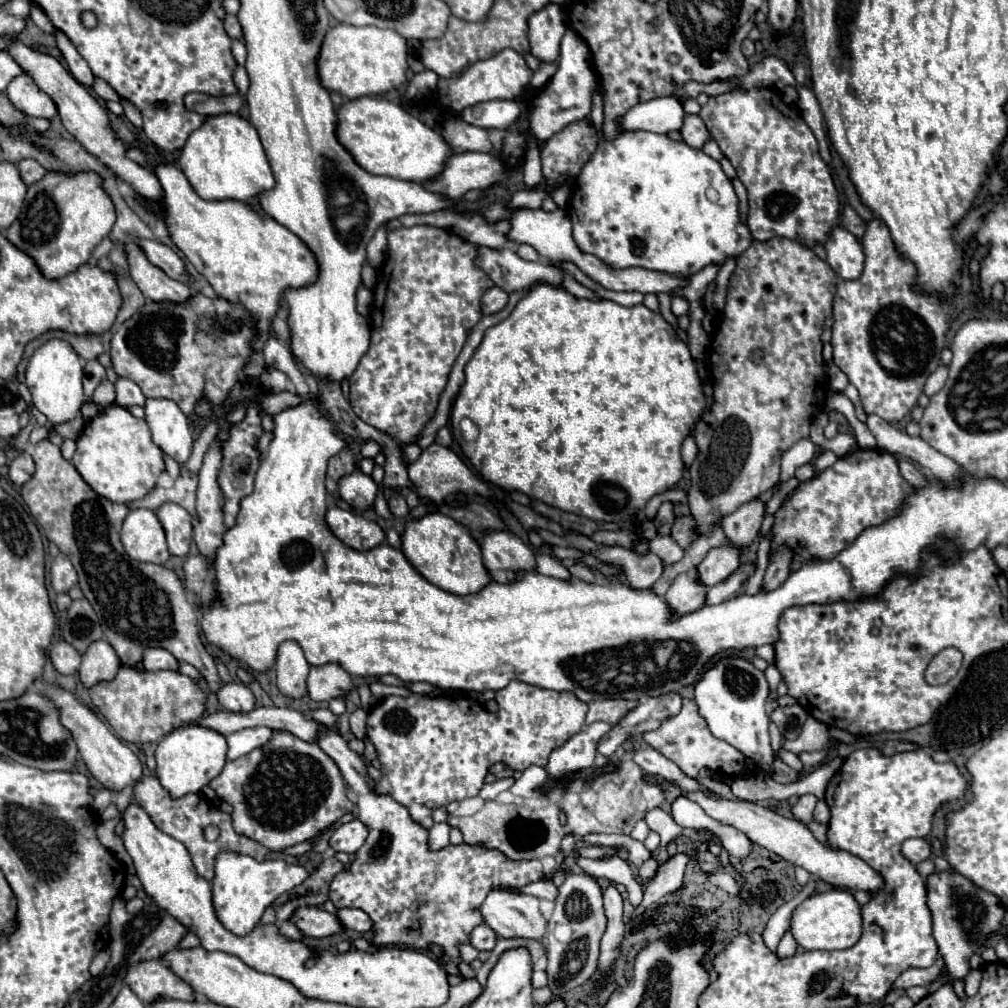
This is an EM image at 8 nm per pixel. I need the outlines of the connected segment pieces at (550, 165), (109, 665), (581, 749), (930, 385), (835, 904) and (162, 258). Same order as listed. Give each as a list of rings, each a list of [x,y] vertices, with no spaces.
[[[576,121],[564,127],[564,131],[556,133],[546,141],[542,149],[542,175],[546,183],[556,183],[560,175],[576,177],[580,167],[592,157],[598,145],[596,129],[590,121]]]
[[[98,639],[96,643],[90,643],[90,647],[86,649],[78,675],[86,687],[92,687],[98,681],[114,679],[118,667],[120,657],[112,649],[112,645],[106,639]]]
[[[592,723],[586,731],[572,735],[564,745],[556,747],[546,765],[548,777],[556,779],[556,775],[568,775],[568,771],[580,771],[580,767],[592,767],[596,761],[598,741],[610,729],[608,723]]]
[[[940,365],[940,367],[928,377],[928,381],[926,381],[926,385],[924,385],[924,393],[926,393],[928,397],[932,397],[936,391],[940,391],[940,389],[944,387],[946,379],[948,379],[948,369],[946,369],[944,365]]]
[[[826,891],[808,897],[800,903],[792,917],[792,933],[804,949],[848,949],[858,943],[862,935],[862,913],[852,893]]]
[[[138,239],[138,247],[144,251],[148,261],[152,265],[160,267],[168,277],[172,277],[176,281],[184,281],[184,283],[188,281],[188,273],[184,269],[184,263],[170,247],[162,245],[160,241],[150,241],[150,239]]]

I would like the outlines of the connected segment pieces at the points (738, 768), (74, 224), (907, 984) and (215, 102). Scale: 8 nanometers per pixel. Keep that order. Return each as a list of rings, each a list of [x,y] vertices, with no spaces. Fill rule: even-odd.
[[[684,699],[682,711],[676,717],[666,719],[656,731],[644,733],[644,739],[654,749],[658,749],[664,757],[672,759],[686,775],[692,775],[692,777],[696,777],[702,767],[708,767],[710,771],[716,771],[718,775],[724,775],[724,777],[734,777],[734,775],[746,773],[746,765],[742,759],[744,755],[740,755],[740,751],[736,751],[736,747],[732,747],[730,743],[720,741],[710,733],[704,717],[698,713],[696,703],[690,699]]]
[[[46,173],[44,179],[28,187],[26,201],[18,223],[8,227],[8,241],[34,259],[46,279],[60,279],[80,265],[88,263],[94,247],[108,237],[116,221],[114,205],[102,189],[102,179],[96,173]]]
[[[938,957],[938,961],[930,967],[930,969],[906,969],[896,981],[894,981],[894,985],[892,985],[892,989],[902,989],[902,991],[906,991],[906,989],[910,989],[910,987],[914,987],[914,985],[924,985],[924,987],[928,987],[934,979],[936,979],[936,975],[940,973],[940,969],[942,969],[942,959]]]
[[[188,93],[184,103],[190,111],[202,115],[222,115],[222,113],[238,113],[244,105],[244,95],[236,93],[230,97],[208,97],[202,93]]]

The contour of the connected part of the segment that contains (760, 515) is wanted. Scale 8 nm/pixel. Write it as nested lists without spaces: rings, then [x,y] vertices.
[[[752,499],[742,507],[738,507],[734,513],[724,515],[720,519],[720,527],[728,535],[732,545],[746,547],[758,535],[764,519],[764,511],[766,511],[766,503],[760,499]]]

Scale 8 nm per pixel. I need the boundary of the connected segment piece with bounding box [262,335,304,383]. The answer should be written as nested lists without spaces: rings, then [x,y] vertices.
[[[272,335],[272,337],[266,341],[262,353],[264,353],[264,359],[266,359],[266,365],[268,365],[268,367],[274,367],[274,369],[284,371],[294,383],[298,383],[298,379],[300,379],[300,383],[302,383],[304,377],[302,377],[300,369],[296,367],[288,345],[284,345],[282,341],[278,341],[278,339]]]

